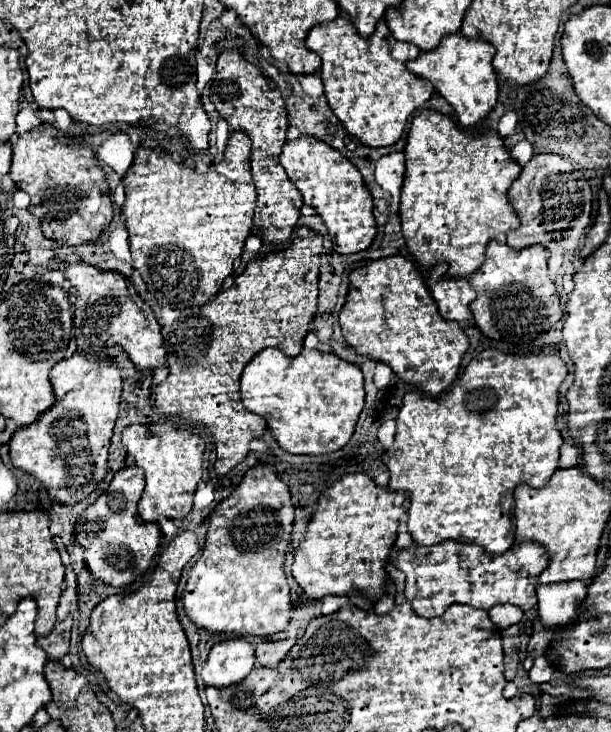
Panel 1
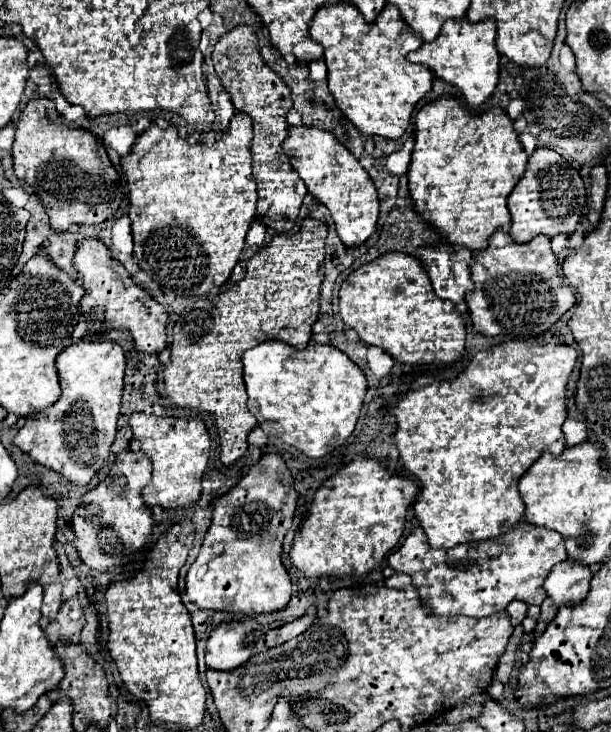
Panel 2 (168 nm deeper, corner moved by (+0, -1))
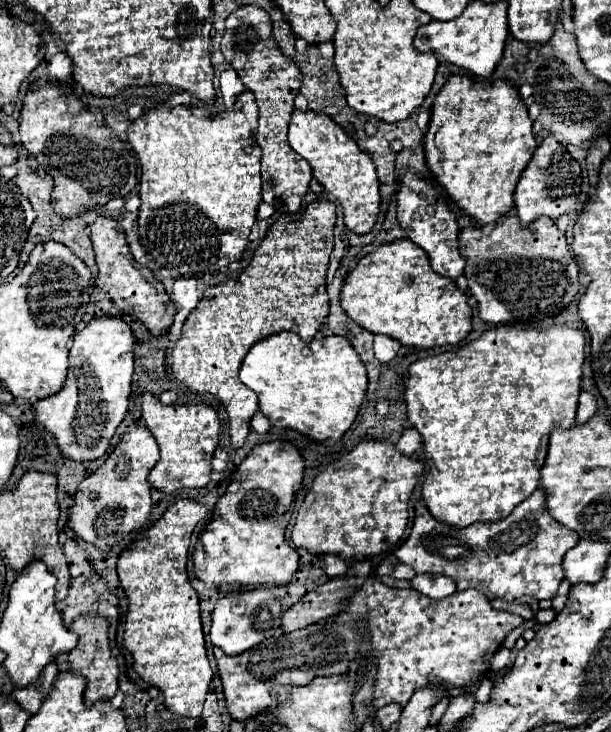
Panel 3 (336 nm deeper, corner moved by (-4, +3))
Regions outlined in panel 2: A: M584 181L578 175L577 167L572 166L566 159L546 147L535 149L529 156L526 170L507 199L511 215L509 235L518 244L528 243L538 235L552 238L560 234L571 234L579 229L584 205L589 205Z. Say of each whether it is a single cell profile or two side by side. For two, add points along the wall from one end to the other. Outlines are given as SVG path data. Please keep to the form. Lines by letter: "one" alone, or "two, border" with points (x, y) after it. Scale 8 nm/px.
A: one

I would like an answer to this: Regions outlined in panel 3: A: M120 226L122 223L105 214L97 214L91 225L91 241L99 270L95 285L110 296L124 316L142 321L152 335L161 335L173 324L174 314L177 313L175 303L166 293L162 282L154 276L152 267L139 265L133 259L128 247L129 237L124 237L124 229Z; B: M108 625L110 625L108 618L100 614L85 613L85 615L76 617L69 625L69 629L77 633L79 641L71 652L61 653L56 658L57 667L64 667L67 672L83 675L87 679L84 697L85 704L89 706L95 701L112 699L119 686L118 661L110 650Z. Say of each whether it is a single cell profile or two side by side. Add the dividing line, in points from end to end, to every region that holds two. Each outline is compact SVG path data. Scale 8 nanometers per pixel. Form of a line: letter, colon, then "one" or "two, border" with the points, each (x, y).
A: one
B: one

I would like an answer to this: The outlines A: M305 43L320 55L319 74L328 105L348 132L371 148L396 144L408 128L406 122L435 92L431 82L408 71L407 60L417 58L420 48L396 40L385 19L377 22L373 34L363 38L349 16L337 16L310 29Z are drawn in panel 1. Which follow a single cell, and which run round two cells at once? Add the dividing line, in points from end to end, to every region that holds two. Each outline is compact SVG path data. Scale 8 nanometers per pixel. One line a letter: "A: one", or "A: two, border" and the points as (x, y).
A: one

